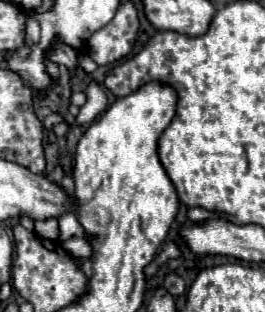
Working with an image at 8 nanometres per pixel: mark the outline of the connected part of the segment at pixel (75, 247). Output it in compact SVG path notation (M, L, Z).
M70 238L70 240L66 240L64 244L64 250L66 252L70 252L72 256L76 256L76 258L82 258L82 260L86 260L86 258L90 258L92 256L92 248L90 248L90 242L88 240L84 240L84 238Z

